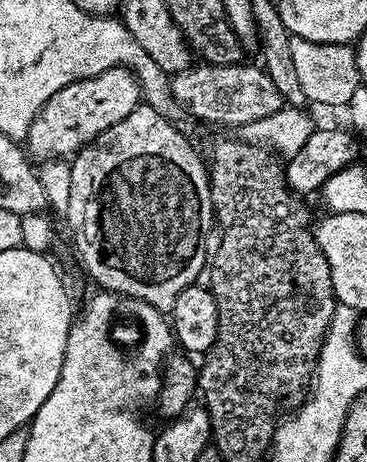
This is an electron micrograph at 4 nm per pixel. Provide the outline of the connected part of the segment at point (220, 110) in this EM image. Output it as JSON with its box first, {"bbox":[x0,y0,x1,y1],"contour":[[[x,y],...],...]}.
{"bbox":[170,61,285,129],"contour":[[[245,61],[213,65],[201,62],[185,71],[177,71],[170,79],[170,94],[180,102],[180,106],[189,116],[239,129],[250,122],[269,117],[285,106],[285,99],[264,67],[251,67],[250,63]]]}

